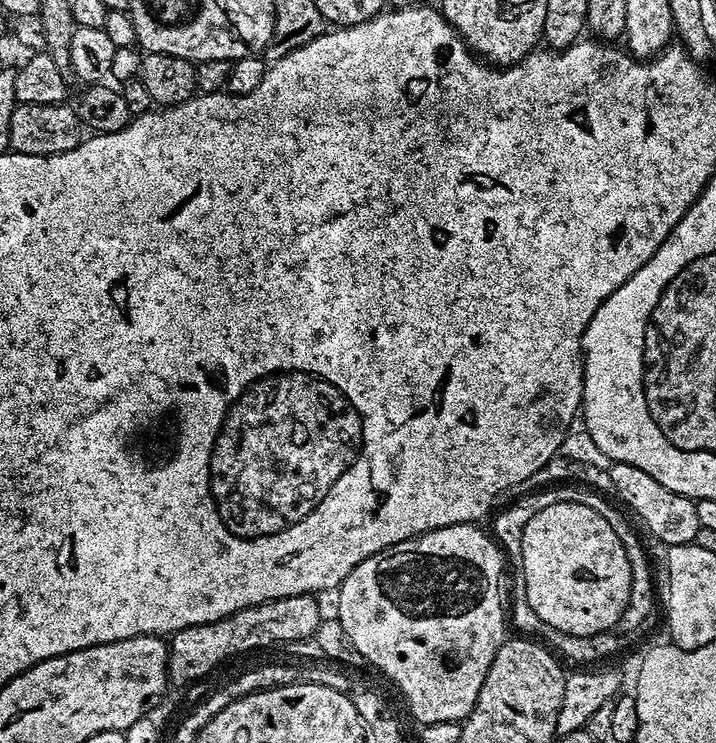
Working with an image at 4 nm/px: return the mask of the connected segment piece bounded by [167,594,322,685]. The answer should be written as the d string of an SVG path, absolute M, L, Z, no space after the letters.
M298 594L255 604L238 610L218 622L195 624L171 633L168 646L168 678L173 685L200 680L212 672L223 660L252 652L255 648L268 648L271 644L288 644L291 640L315 637L322 621L320 604L315 595Z

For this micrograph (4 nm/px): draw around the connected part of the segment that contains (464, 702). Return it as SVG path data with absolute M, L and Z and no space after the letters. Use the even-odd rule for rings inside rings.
M455 524L439 528L433 532L424 532L421 536L415 536L413 540L391 544L386 550L366 558L340 583L336 600L335 615L340 620L348 640L358 653L364 652L380 664L385 671L391 672L396 680L403 684L404 691L408 693L408 699L412 701L412 707L416 715L423 717L423 720L438 722L450 722L451 724L464 721L474 710L478 702L478 694L482 690L482 682L486 682L486 674L498 654L500 645L506 639L504 624L506 628L506 604L500 601L500 575L504 572L504 560L500 557L501 549L497 541L487 531L486 533L476 524Z

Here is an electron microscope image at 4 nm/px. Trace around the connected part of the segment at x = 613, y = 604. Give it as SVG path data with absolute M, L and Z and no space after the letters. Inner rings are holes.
M554 502L554 506L538 510L538 514L526 522L526 530L518 537L519 548L520 568L524 571L522 591L542 622L571 636L602 636L617 627L630 598L631 568L626 549L618 534L614 534L614 526L610 526L602 514L578 502Z

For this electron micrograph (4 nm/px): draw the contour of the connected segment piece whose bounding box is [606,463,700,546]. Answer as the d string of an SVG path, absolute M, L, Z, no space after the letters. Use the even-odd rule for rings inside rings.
M613 463L611 470L606 473L606 480L612 483L612 488L616 491L617 498L615 499L629 513L632 511L644 523L645 530L654 539L661 540L664 546L693 543L695 534L700 528L700 519L698 506L691 496L683 496L674 490L666 490L666 486L662 486L662 482L656 481L655 478L650 478L646 470L638 470L638 466L629 464Z

